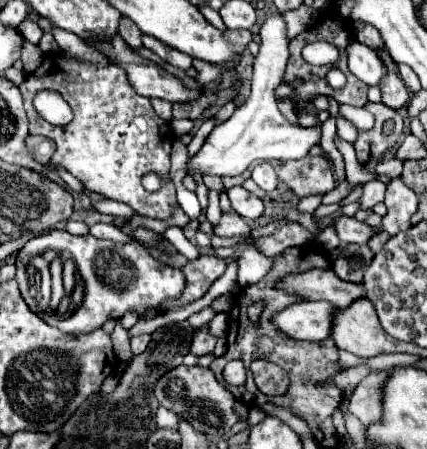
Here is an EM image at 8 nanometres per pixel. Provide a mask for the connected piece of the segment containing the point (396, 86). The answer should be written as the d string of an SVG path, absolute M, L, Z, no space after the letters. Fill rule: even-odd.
M380 49L378 55L382 57L382 61L384 61L386 67L388 67L388 75L386 75L386 79L382 79L382 83L380 83L382 103L384 103L386 107L390 107L390 109L402 109L402 107L406 107L406 103L408 103L408 89L406 89L406 85L402 83L402 79L398 77L398 69L396 69L396 63L392 61L392 57L390 57L384 49Z

